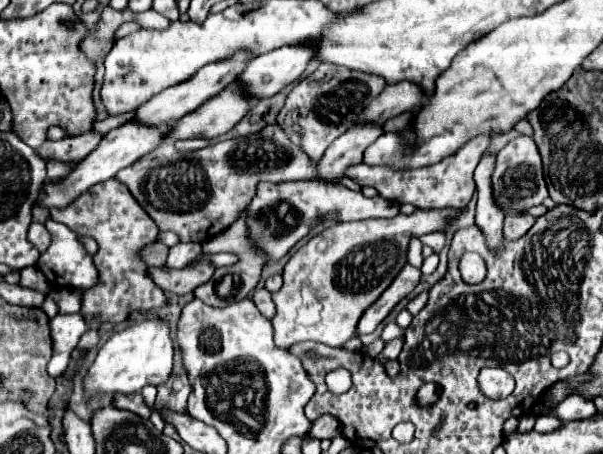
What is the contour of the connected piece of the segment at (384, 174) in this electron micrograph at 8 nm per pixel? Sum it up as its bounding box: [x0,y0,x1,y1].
[346,139,490,209]

